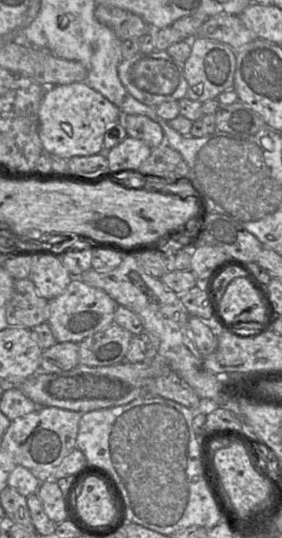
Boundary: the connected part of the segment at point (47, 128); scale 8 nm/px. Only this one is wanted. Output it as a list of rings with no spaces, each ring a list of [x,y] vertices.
[[[84,81],[45,87],[38,118],[38,134],[44,153],[70,159],[74,156],[91,156],[99,153],[106,157],[108,150],[103,147],[105,131],[111,124],[122,121],[123,114],[116,105]]]

